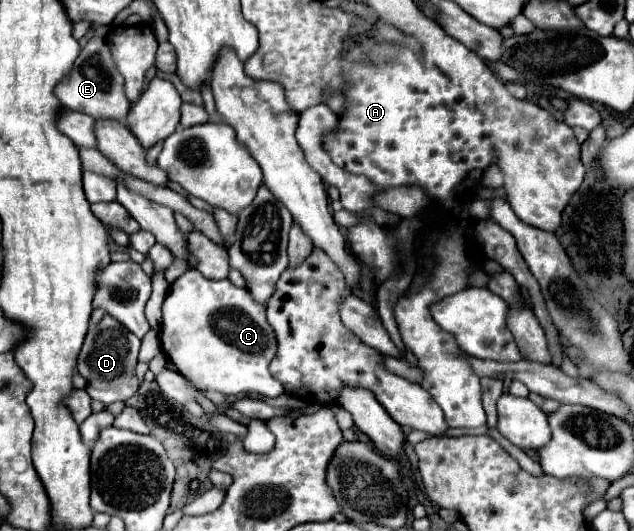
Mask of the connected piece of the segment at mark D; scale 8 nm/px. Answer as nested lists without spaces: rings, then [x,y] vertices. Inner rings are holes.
[[[104,316],[98,326],[88,330],[84,346],[78,356],[76,370],[86,378],[86,392],[92,400],[98,400],[102,404],[112,402],[126,402],[136,390],[138,390],[138,378],[136,378],[136,358],[140,350],[140,340],[130,334],[118,320]]]

